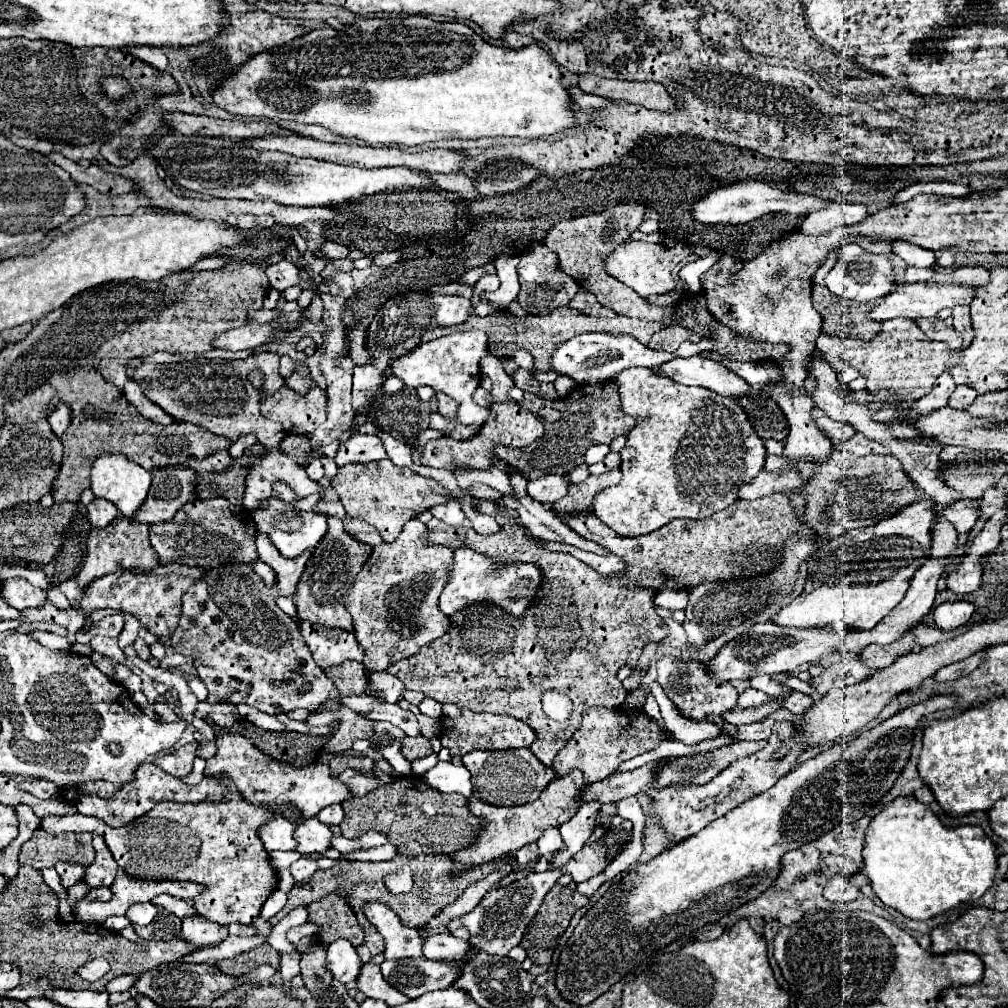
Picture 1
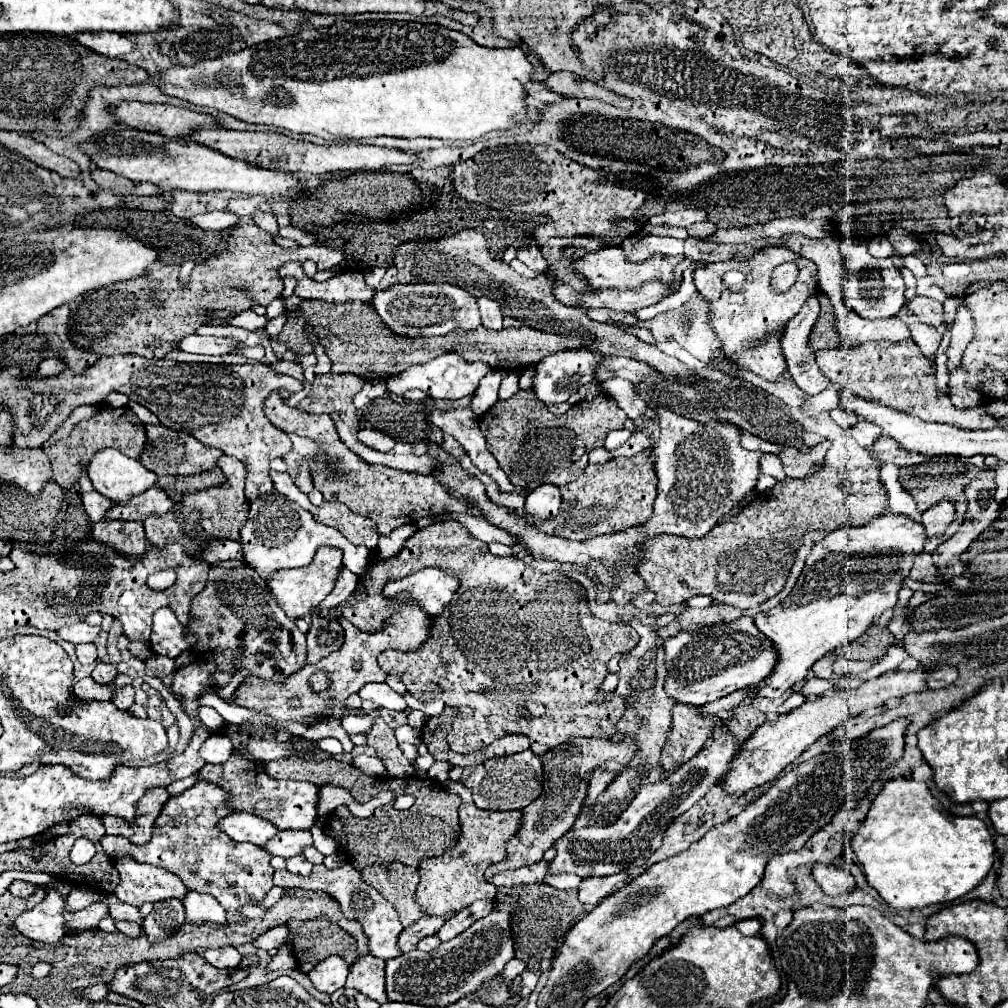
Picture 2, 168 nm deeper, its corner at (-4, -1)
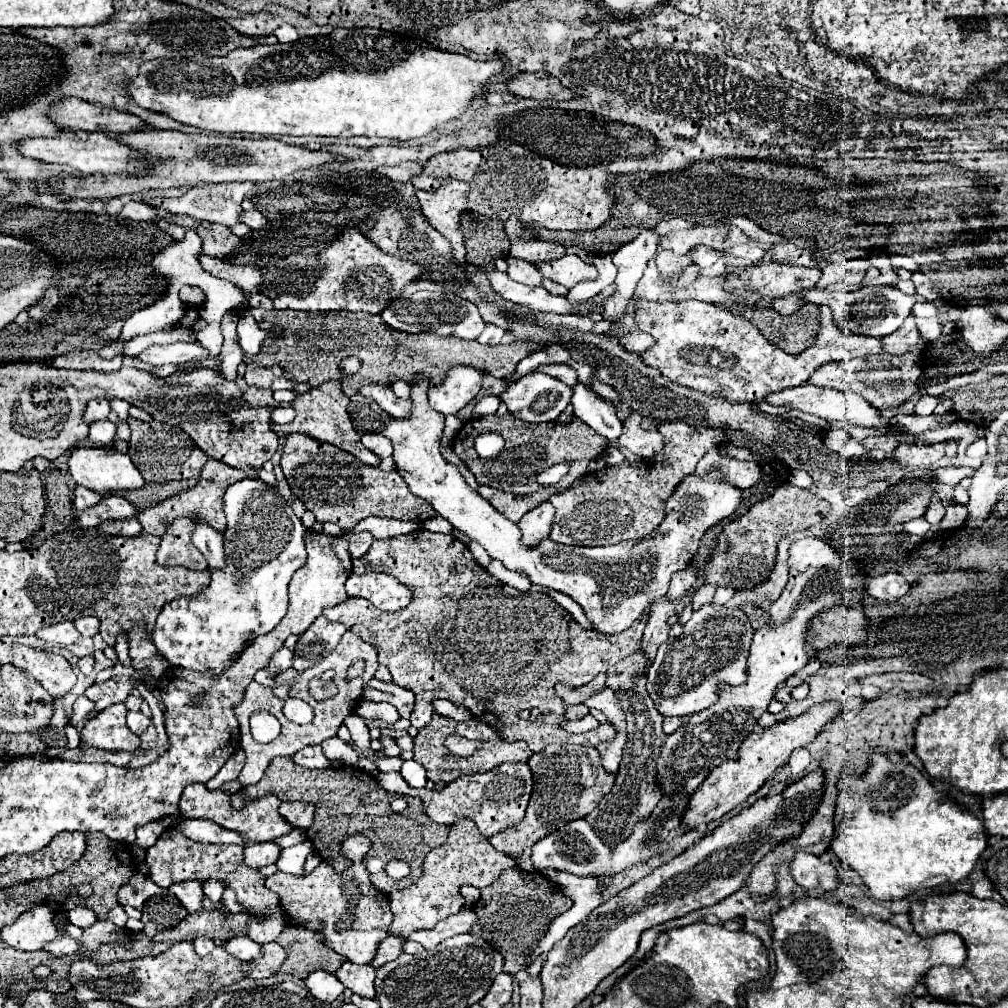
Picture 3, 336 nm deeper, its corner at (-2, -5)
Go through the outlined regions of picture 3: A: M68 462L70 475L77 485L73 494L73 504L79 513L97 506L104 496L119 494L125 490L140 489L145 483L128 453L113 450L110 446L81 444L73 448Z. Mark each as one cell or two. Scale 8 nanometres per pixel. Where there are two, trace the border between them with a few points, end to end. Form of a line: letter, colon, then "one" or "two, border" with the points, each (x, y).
A: two, border (77, 485), (97, 491), (103, 496)

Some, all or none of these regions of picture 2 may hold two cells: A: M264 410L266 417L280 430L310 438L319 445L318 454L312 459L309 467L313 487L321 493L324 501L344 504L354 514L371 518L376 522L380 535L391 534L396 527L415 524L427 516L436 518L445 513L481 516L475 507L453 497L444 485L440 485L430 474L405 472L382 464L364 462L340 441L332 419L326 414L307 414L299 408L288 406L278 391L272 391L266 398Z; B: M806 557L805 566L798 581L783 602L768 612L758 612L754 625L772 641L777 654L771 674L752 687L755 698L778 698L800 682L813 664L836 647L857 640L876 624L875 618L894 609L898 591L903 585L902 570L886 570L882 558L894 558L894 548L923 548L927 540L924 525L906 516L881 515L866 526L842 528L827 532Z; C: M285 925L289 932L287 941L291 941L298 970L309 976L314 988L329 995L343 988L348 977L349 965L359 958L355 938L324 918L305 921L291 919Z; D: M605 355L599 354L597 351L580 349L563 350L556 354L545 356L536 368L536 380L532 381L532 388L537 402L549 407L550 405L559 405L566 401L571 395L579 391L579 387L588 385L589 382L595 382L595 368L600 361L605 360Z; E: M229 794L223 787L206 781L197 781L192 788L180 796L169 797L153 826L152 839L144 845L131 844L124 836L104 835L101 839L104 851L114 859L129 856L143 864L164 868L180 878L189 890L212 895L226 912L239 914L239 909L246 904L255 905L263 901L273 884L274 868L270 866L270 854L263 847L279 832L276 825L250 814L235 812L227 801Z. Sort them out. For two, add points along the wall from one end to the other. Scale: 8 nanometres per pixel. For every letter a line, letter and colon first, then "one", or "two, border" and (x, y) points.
A: one
B: one
C: two, border (349, 964), (339, 955), (328, 955), (323, 960), (318, 961), (306, 973)
D: one
E: two, border (233, 810), (218, 822), (218, 827), (233, 841), (248, 841), (262, 847)

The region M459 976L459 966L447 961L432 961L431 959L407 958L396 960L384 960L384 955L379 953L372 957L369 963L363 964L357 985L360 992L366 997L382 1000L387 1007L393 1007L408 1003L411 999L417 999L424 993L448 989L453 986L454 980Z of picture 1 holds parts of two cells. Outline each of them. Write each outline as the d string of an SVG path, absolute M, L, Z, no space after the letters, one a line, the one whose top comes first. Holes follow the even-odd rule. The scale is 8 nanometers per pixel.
M379 953L372 957L369 963L363 964L360 976L357 978L357 988L368 998L384 1001L387 1007L408 1003L409 997L389 985L382 976L380 964L383 961L385 961L384 955Z
M407 958L389 960L380 964L385 981L404 993L409 999L417 999L424 993L448 989L459 976L459 966L447 961Z

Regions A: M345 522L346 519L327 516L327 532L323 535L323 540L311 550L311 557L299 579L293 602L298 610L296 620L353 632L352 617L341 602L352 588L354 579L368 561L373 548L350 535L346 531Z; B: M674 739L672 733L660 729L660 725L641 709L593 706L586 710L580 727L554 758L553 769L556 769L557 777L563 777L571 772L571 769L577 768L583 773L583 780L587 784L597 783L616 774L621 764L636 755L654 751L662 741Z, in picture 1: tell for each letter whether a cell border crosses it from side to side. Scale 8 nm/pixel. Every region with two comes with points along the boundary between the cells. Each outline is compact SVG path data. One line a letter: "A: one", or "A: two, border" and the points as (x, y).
A: one
B: one

